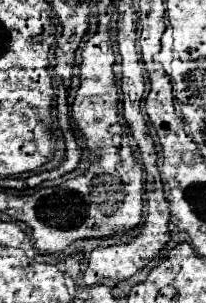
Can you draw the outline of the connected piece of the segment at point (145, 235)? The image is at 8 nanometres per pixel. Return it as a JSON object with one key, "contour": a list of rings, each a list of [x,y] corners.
{"contour":[[[153,192],[147,194],[147,216],[145,222],[141,224],[139,234],[129,240],[129,242],[121,242],[117,246],[105,246],[105,248],[95,248],[89,256],[89,264],[85,270],[85,284],[97,284],[101,278],[129,278],[133,276],[141,266],[147,264],[147,260],[155,260],[161,258],[163,254],[159,250],[165,248],[165,244],[169,242],[169,232],[167,232],[167,222],[169,222],[169,204],[167,200],[163,200],[159,194],[155,196]]]}

